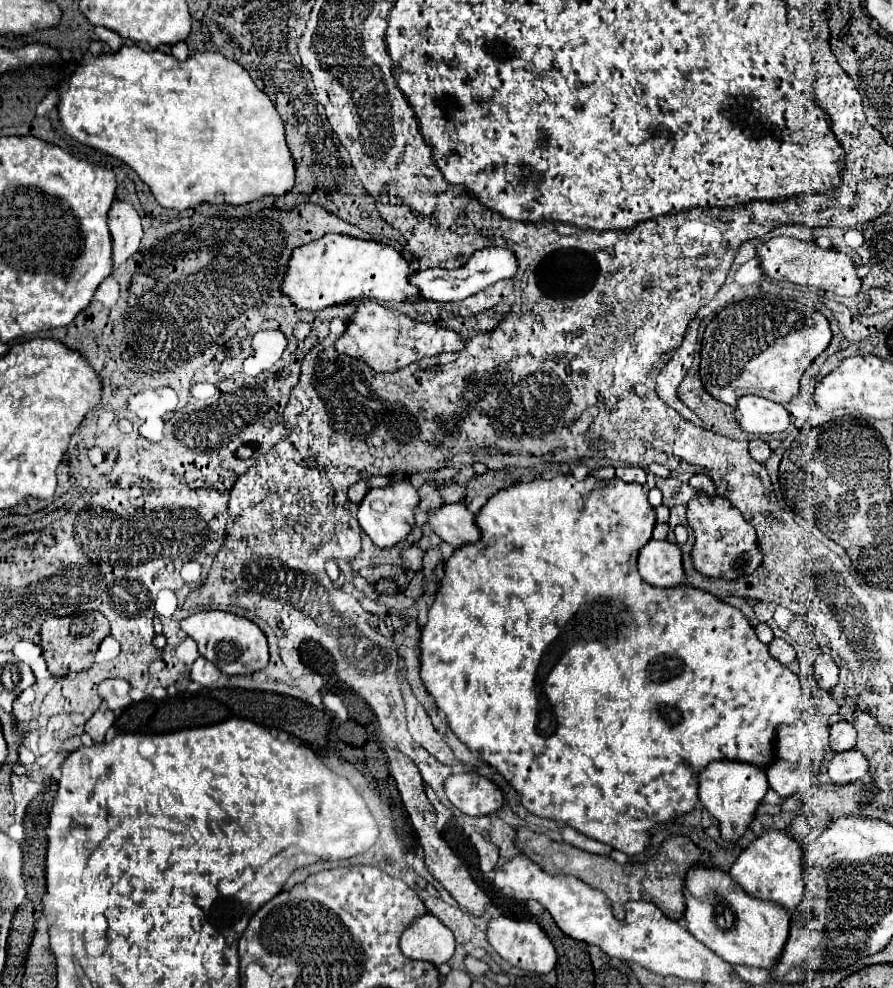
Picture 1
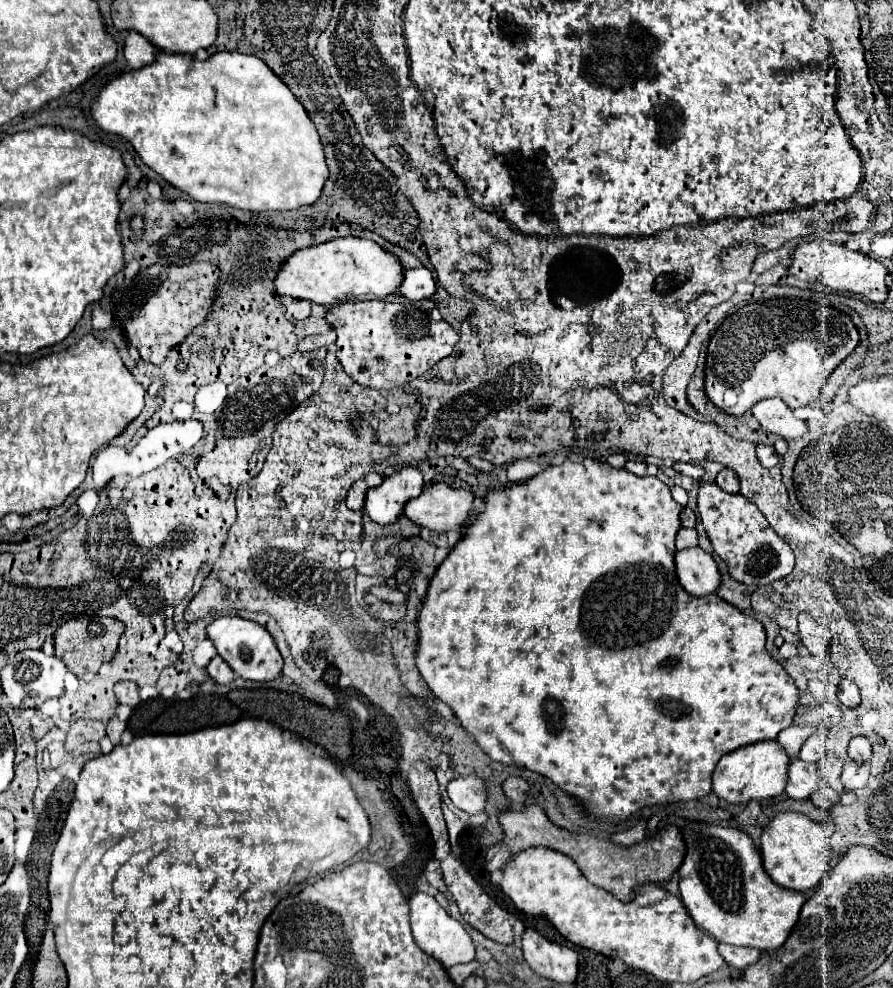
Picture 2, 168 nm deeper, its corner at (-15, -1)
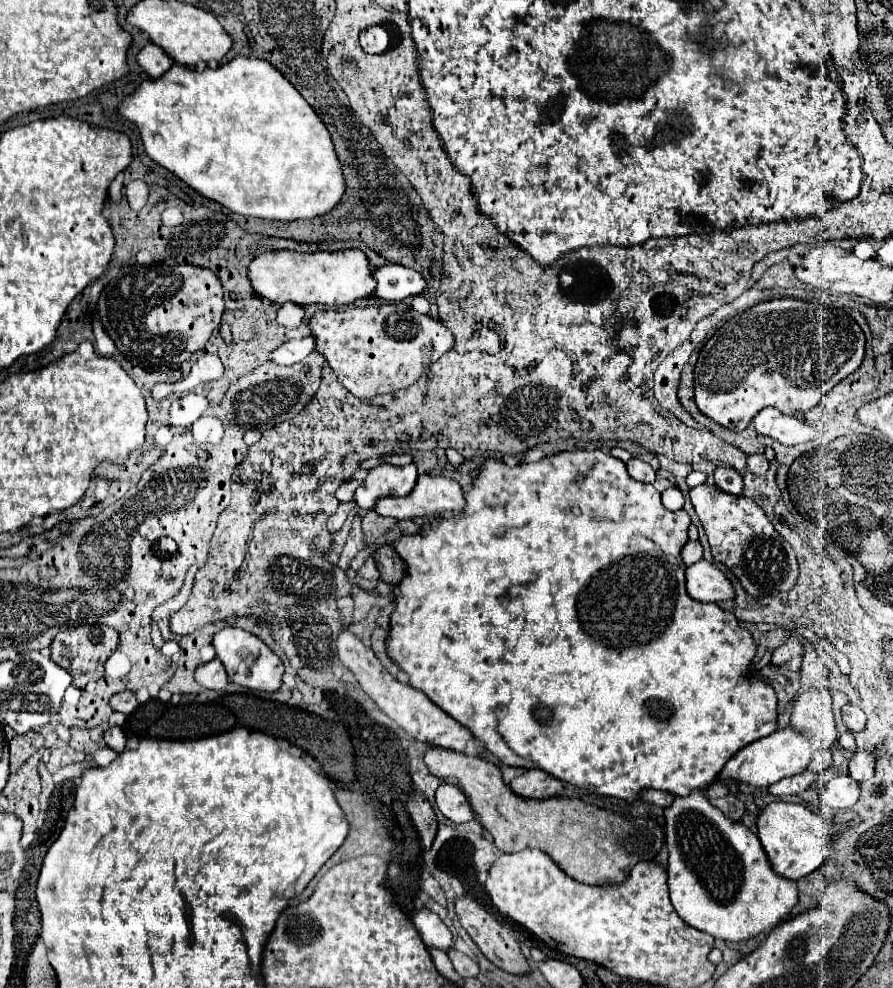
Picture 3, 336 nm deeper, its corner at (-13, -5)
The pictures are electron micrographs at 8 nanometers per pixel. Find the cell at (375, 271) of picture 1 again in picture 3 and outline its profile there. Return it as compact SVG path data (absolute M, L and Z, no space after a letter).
M345 248L337 252L265 252L249 264L249 278L259 296L283 304L295 302L299 306L325 304L327 308L339 308L353 304L355 300L373 296L377 280L373 280L373 268L369 258L359 248Z

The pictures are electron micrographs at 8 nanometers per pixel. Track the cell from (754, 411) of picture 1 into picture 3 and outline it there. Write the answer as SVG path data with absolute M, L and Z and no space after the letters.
M763 408L755 418L753 426L759 434L771 436L773 440L785 444L785 446L795 446L813 440L813 428L795 416L787 416L775 408Z

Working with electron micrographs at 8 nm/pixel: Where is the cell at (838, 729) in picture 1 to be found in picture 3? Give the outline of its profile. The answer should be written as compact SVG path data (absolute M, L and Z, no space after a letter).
M859 750L853 754L853 758L849 762L849 776L857 782L869 780L873 776L873 768L875 768L873 754L867 750Z

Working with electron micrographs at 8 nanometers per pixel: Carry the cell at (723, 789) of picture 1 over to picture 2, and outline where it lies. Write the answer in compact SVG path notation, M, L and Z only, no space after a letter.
M761 740L723 756L713 772L713 792L727 802L765 800L783 792L791 758L777 740Z

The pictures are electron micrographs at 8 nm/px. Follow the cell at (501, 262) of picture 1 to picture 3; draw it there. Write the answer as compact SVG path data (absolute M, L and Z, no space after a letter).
M389 264L373 270L373 276L377 280L377 298L385 298L389 302L399 302L405 298L413 298L415 294L421 294L427 286L425 278L417 274L417 270Z

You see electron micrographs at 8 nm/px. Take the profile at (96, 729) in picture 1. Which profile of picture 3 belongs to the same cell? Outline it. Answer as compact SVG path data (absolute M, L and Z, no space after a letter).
M111 726L105 730L105 742L109 748L113 748L115 752L123 752L125 750L125 733L120 726Z

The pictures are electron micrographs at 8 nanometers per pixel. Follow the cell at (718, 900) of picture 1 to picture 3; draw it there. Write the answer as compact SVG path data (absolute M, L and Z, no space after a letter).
M695 790L685 798L675 798L673 804L665 810L665 820L671 904L689 926L725 942L743 942L763 932L771 932L797 904L797 882L777 876L759 838L747 826L725 818L715 806L709 804L705 792Z

